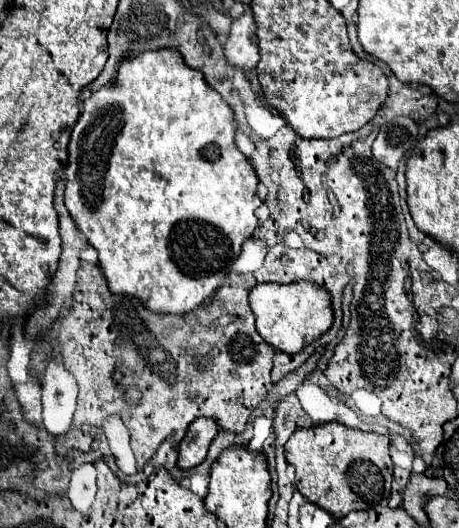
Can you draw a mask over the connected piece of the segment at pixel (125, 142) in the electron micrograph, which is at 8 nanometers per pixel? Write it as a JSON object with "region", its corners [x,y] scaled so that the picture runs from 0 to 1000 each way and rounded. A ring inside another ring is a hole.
{"region":[[[344,95],[344,98],[314,98],[292,102],[288,110],[275,110],[261,117],[253,152],[231,163],[222,163],[214,174],[205,174],[192,189],[179,197],[179,216],[157,246],[153,273],[148,273],[148,311],[135,322],[135,337],[144,345],[144,394],[174,432],[174,439],[187,447],[192,462],[209,470],[218,489],[218,508],[235,530],[235,545],[244,557],[270,557],[301,564],[327,591],[340,595],[405,595],[427,587],[492,527],[505,500],[523,485],[527,462],[549,451],[553,436],[562,432],[558,398],[571,386],[558,371],[562,337],[540,307],[532,299],[514,273],[510,273],[510,216],[501,201],[462,170],[449,163],[444,144],[418,129],[405,129],[392,102],[383,95]]]}

